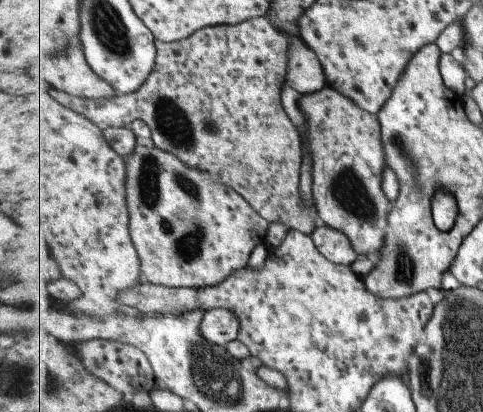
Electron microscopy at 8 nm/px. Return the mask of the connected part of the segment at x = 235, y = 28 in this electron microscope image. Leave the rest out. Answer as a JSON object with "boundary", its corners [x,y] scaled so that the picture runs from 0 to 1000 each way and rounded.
{"boundary":[[[553,41],[524,44],[511,51],[505,51],[497,58],[474,58],[474,61],[455,61],[455,63],[437,63],[431,68],[414,70],[406,75],[404,83],[393,85],[389,92],[366,97],[360,102],[335,102],[333,97],[323,97],[323,117],[325,117],[325,148],[323,158],[317,165],[308,187],[300,194],[296,209],[290,211],[288,218],[280,221],[280,226],[263,228],[263,231],[238,231],[228,238],[209,238],[209,240],[184,240],[184,238],[164,238],[159,233],[147,231],[139,226],[139,221],[120,218],[118,214],[104,211],[99,223],[114,238],[122,250],[135,252],[135,260],[149,265],[151,269],[164,272],[168,279],[174,279],[180,289],[186,289],[199,306],[205,306],[211,316],[219,316],[222,311],[267,311],[282,323],[282,330],[292,337],[292,333],[300,333],[300,337],[317,335],[319,347],[327,354],[329,362],[335,362],[344,369],[354,369],[358,376],[364,376],[379,396],[385,396],[391,405],[400,410],[416,413],[418,417],[427,417],[433,427],[439,427],[441,434],[455,437],[468,451],[482,456],[487,464],[493,464],[530,510],[536,515],[536,522],[542,522],[549,532],[555,532],[559,541],[565,539],[582,539],[592,549],[598,549],[600,556],[607,558],[623,558],[634,568],[646,570],[646,561],[654,556],[652,551],[652,532],[648,532],[648,522],[644,522],[644,510],[652,517],[652,522],[660,524],[654,517],[654,505],[650,502],[650,493],[644,498],[642,507],[636,510],[627,498],[623,498],[623,468],[619,468],[619,439],[623,439],[623,417],[627,413],[627,391],[629,391],[629,369],[625,352],[625,333],[623,323],[617,316],[613,301],[607,299],[607,291],[596,282],[596,272],[590,269],[588,250],[584,248],[584,226],[588,218],[588,206],[594,201],[592,197],[592,177],[596,167],[596,124],[600,117],[600,90],[590,78],[584,78],[567,53],[557,51]]]}

